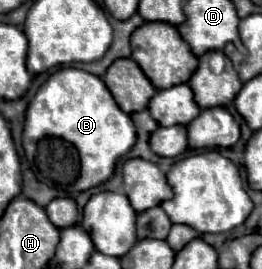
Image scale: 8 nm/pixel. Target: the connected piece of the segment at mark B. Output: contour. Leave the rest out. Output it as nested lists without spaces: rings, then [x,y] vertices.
[[[60,67],[37,91],[27,107],[23,149],[37,179],[53,189],[77,195],[105,183],[119,157],[135,145],[135,125],[119,109],[105,83],[87,71]]]

